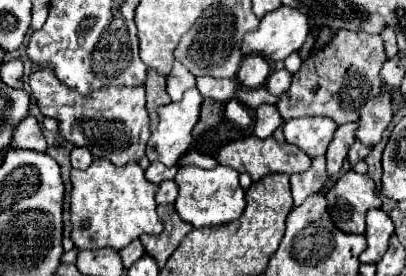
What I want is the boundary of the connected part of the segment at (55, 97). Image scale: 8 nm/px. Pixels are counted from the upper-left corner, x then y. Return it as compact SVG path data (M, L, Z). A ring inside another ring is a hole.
M50 70L30 76L32 94L44 116L60 122L60 134L74 146L84 146L94 158L108 158L116 166L138 162L150 140L150 120L146 116L144 88L102 88L90 96L80 96L72 88L58 84Z

